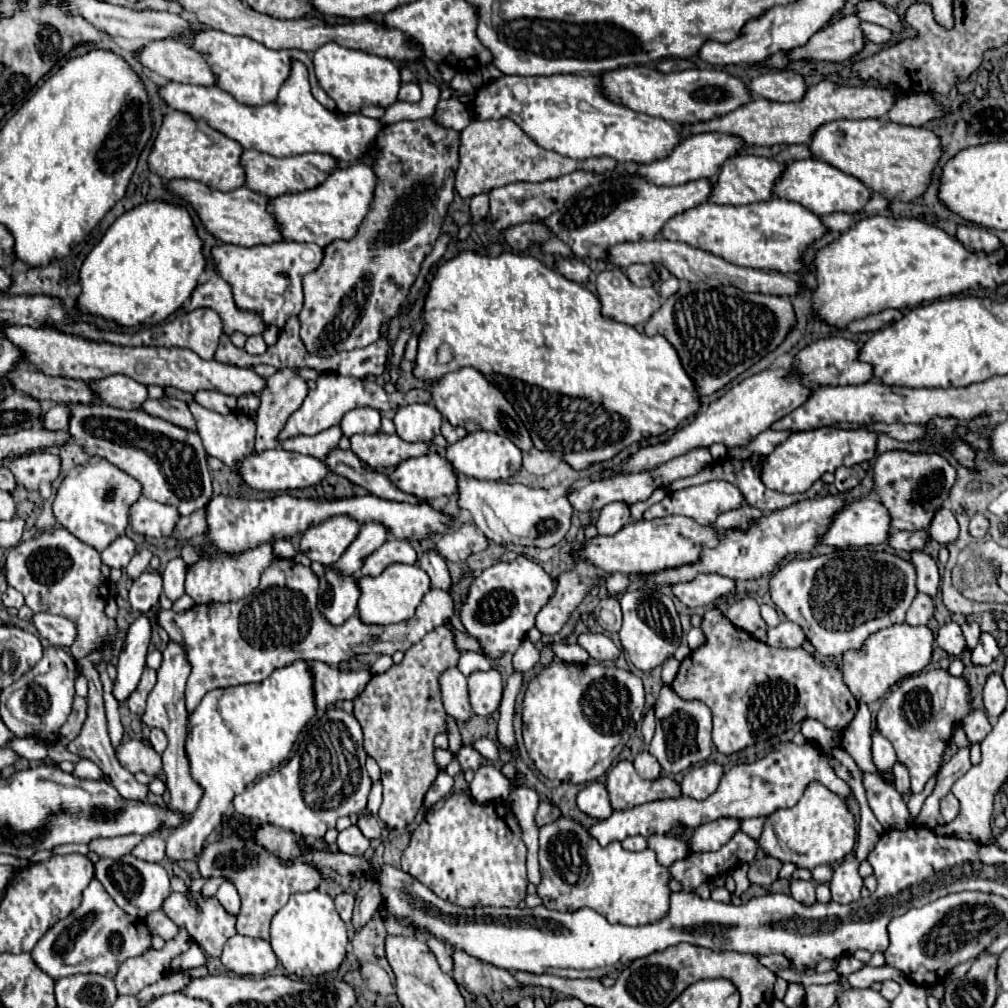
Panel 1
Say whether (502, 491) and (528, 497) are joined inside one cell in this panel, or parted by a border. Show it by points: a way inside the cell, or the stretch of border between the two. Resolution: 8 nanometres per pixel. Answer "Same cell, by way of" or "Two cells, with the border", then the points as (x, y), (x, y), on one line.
Same cell, by way of (515, 491)

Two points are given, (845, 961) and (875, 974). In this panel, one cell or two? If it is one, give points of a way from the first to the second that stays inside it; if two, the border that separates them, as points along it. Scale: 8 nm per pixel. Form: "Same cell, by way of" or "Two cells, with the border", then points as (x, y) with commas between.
Two cells, with the border (845, 981), (848, 979), (848, 976), (850, 976), (850, 974), (858, 972), (858, 970), (862, 970), (862, 968), (865, 968), (867, 965)

